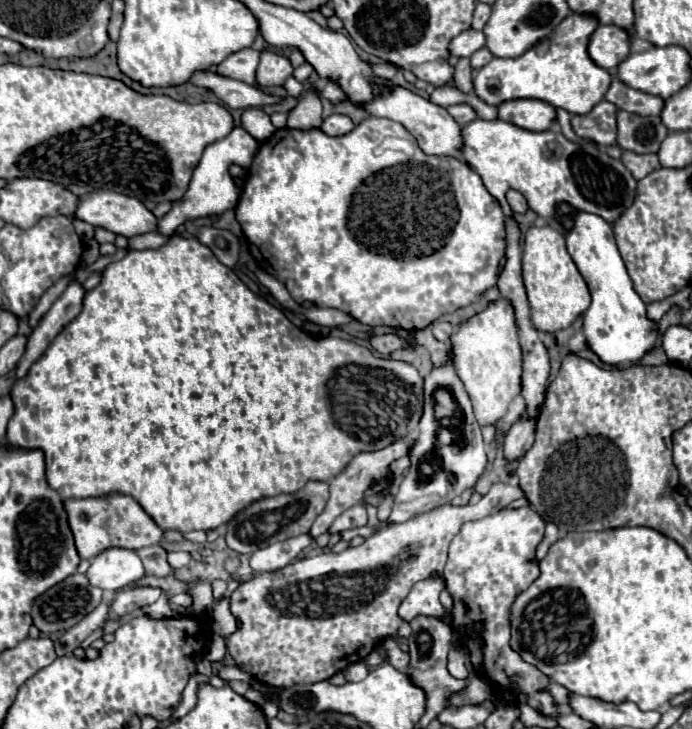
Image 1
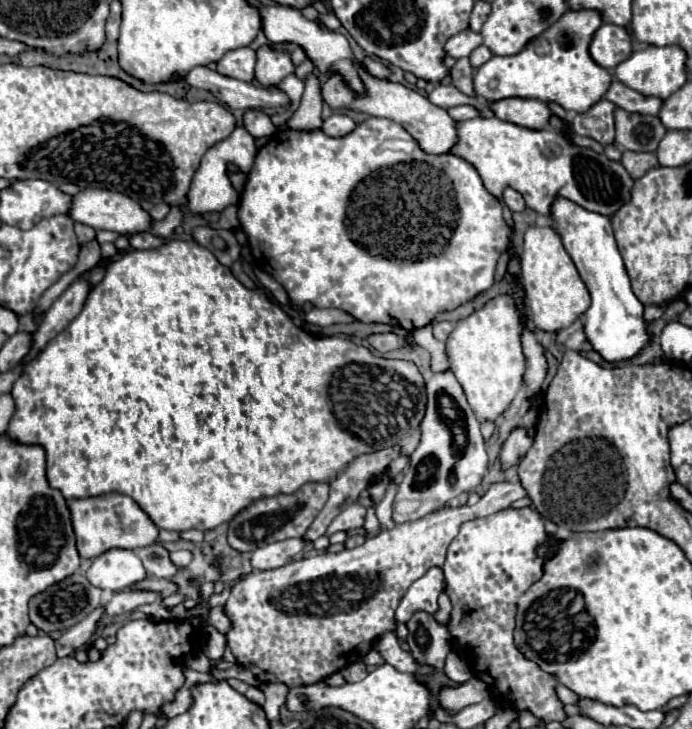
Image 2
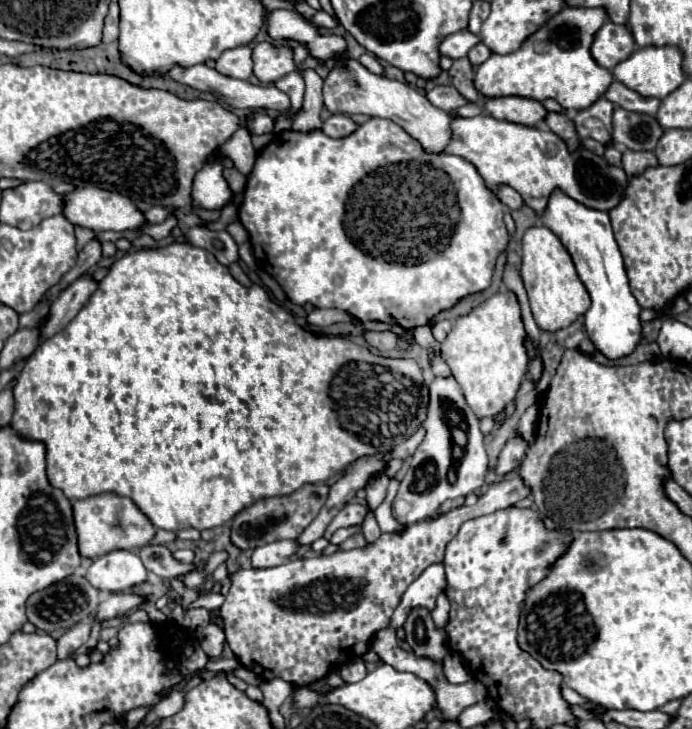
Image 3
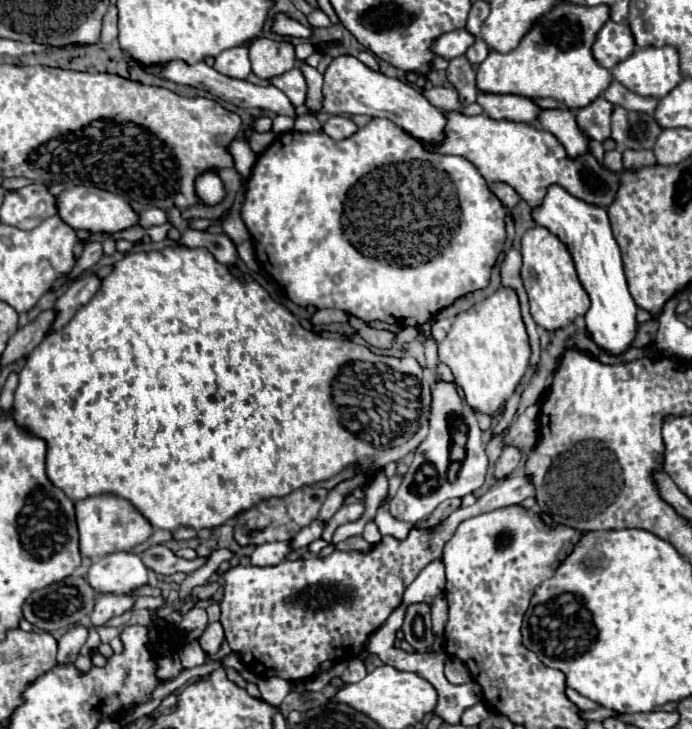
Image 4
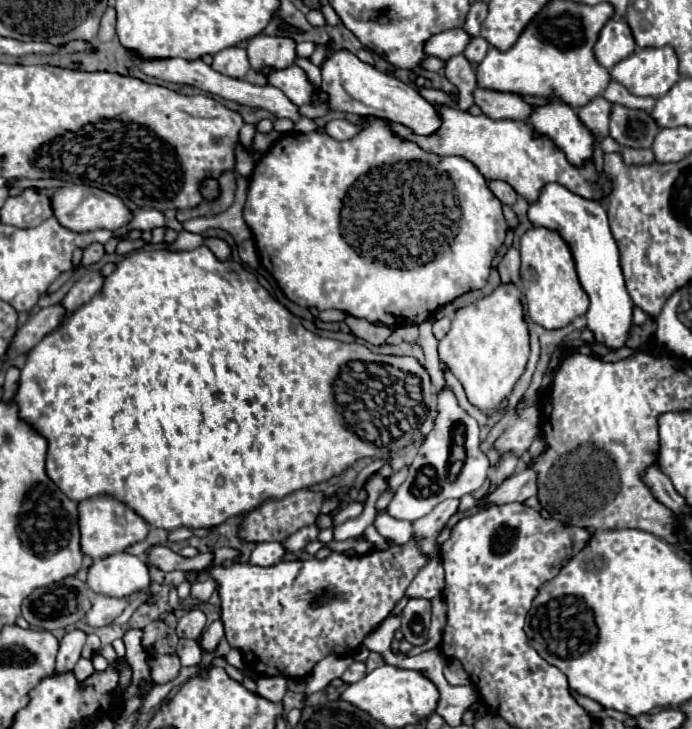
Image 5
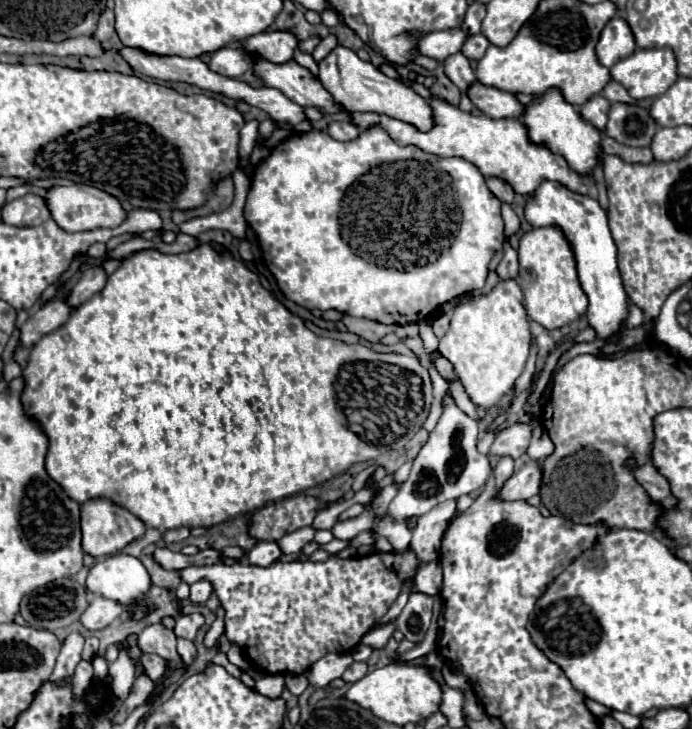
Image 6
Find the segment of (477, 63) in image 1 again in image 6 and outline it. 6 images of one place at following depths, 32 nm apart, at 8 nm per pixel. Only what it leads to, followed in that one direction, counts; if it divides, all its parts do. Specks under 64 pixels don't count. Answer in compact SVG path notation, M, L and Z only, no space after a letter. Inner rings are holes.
M468 34L464 44L462 44L462 54L468 58L468 60L480 60L488 48L488 38L482 36L482 34Z

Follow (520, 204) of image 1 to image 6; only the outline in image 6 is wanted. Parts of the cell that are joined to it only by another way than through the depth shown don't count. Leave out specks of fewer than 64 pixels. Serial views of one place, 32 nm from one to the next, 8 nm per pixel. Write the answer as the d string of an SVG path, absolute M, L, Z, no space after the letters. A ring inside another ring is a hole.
M496 176L486 178L486 184L488 184L490 192L492 192L498 200L508 202L508 204L512 202L512 198L514 198L514 190L512 190L512 186L510 186L510 184L506 184L504 180L500 180L500 178L496 178Z

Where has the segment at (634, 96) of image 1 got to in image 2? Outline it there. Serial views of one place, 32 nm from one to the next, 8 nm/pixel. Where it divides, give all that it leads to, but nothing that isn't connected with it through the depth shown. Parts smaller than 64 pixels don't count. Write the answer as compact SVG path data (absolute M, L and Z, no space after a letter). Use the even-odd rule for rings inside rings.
M612 80L610 84L610 96L608 92L604 94L604 98L610 102L614 102L618 108L626 110L626 112L638 112L638 114L650 114L650 116L656 116L656 112L660 110L660 104L662 100L660 98L654 98L654 96L644 96L628 86L624 86L622 82L618 80Z

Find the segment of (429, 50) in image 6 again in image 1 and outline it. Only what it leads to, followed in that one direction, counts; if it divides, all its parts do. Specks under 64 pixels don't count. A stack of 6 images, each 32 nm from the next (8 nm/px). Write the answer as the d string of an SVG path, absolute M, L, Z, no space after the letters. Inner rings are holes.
M470 28L470 30L460 32L460 36L452 38L452 44L448 44L448 52L456 58L472 56L482 46L484 46L484 34Z

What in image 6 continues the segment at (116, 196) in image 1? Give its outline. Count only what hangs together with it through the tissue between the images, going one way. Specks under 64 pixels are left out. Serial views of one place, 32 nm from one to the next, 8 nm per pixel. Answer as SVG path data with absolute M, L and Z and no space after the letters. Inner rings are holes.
M74 184L74 186L52 186L46 190L44 200L48 200L48 210L52 220L64 228L66 232L84 232L84 230L96 230L96 228L116 228L120 222L124 222L126 212L120 206L120 202L86 184Z

